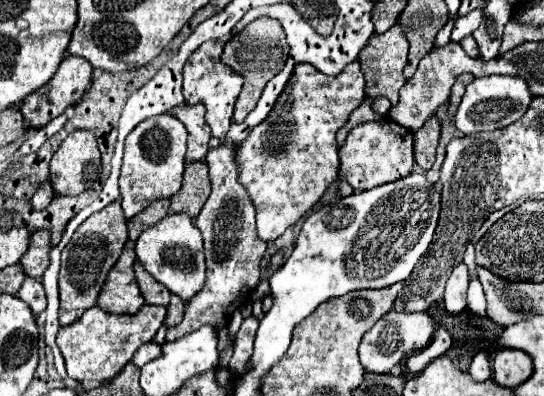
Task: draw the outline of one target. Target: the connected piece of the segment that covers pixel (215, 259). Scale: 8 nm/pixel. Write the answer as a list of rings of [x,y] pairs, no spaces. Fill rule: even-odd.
[[[224,145],[208,151],[206,163],[210,169],[210,183],[212,183],[212,193],[206,199],[200,215],[194,219],[196,227],[200,229],[204,237],[204,255],[206,255],[206,283],[188,301],[186,313],[182,323],[176,327],[170,327],[166,333],[166,341],[176,341],[204,325],[210,325],[218,331],[218,351],[224,353],[230,343],[230,315],[238,305],[248,301],[250,293],[254,287],[260,283],[260,261],[266,251],[266,243],[258,239],[256,235],[256,225],[254,225],[254,205],[244,191],[244,187],[238,183],[238,171],[234,163],[234,151],[236,145]]]

